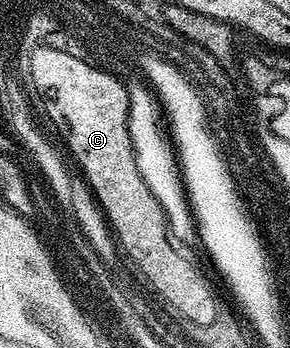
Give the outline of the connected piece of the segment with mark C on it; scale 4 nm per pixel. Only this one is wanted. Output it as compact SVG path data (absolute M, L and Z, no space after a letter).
M35 46L31 52L31 82L43 95L43 104L47 107L48 114L57 123L63 124L64 130L67 131L67 144L71 147L76 162L83 167L82 179L90 185L118 247L131 248L131 252L126 256L128 259L137 256L139 260L145 260L147 272L155 276L155 285L163 288L163 292L171 296L173 303L179 304L181 310L179 316L187 318L188 325L194 326L197 323L207 322L209 320L207 308L214 304L215 292L207 285L206 278L199 276L198 270L183 256L185 254L175 250L176 245L169 237L167 215L163 213L163 208L157 202L153 190L149 190L145 178L141 178L141 170L137 166L135 157L135 147L131 141L131 131L127 125L129 92L125 84L123 88L122 82L112 76L110 71L106 70L102 75L89 72L85 62L72 60L72 55L62 53L61 50L42 46Z

